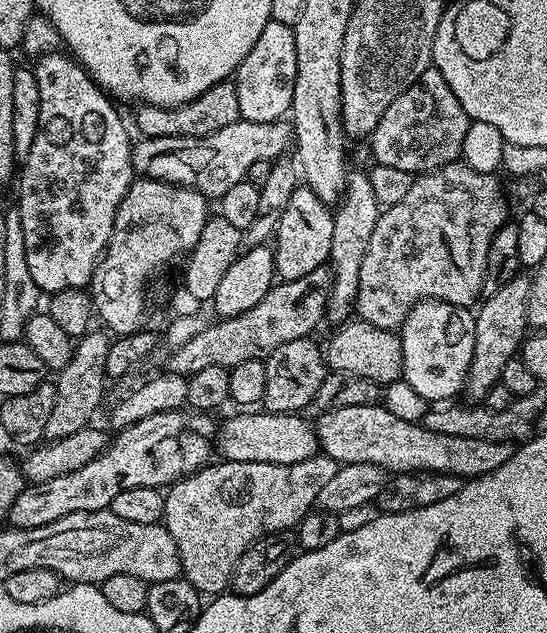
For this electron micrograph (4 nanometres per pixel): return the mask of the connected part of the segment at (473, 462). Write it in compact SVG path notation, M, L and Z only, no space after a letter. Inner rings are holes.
M360 404L354 408L337 408L336 410L324 410L318 415L319 419L314 419L315 435L319 441L319 448L322 453L327 454L334 462L348 466L349 464L377 464L382 470L390 472L392 475L400 474L432 474L433 472L441 472L442 474L452 474L464 480L470 480L477 476L485 476L489 472L493 472L493 468L501 468L501 464L505 464L505 460L509 460L515 455L516 447L509 442L498 442L497 440L468 440L465 436L444 436L441 432L429 432L427 428L422 426L418 421L410 422L407 418L402 418L399 414L394 414L391 410L386 410L383 404L374 406L366 406Z

